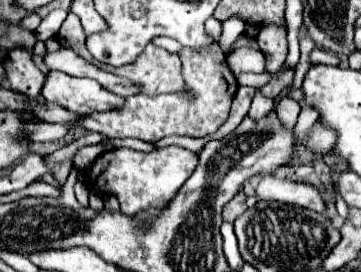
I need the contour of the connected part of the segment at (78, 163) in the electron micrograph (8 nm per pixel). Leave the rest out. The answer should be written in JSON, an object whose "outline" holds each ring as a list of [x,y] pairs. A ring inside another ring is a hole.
{"outline":[[[102,142],[88,145],[88,147],[80,147],[80,149],[74,153],[72,163],[74,163],[76,169],[88,169],[88,167],[96,161],[96,157],[98,157],[102,151],[104,151],[104,149],[102,149]]]}

